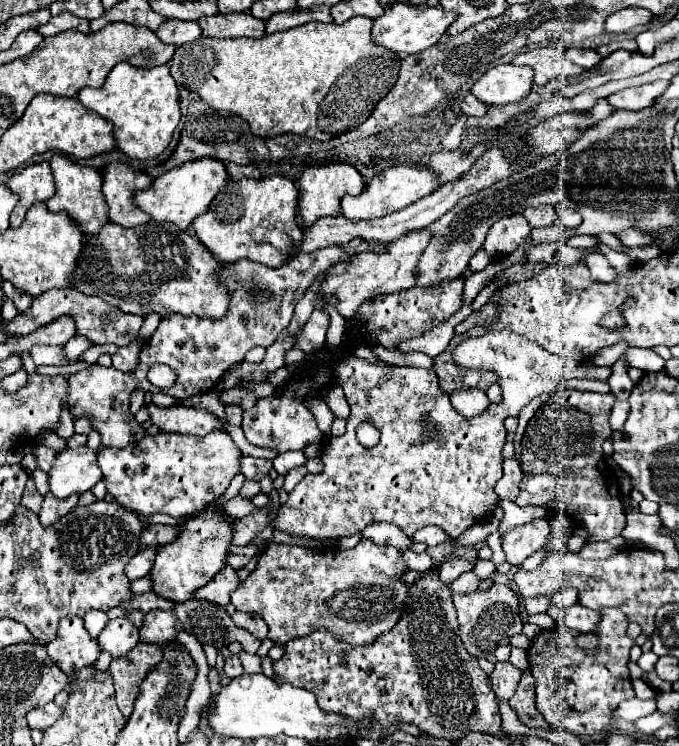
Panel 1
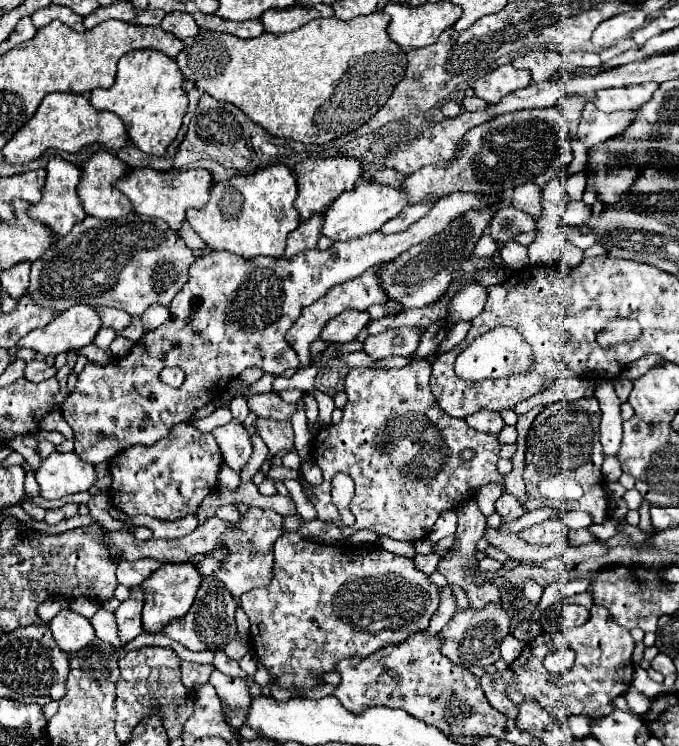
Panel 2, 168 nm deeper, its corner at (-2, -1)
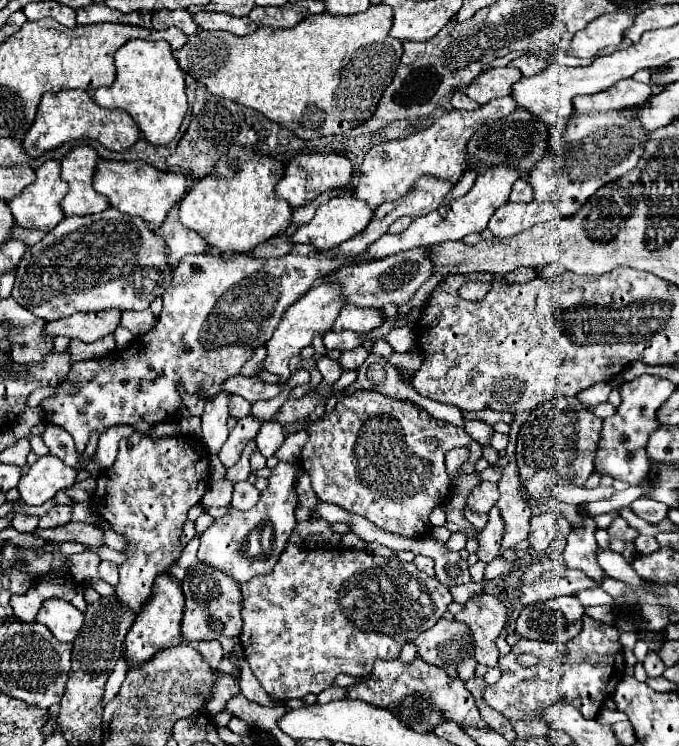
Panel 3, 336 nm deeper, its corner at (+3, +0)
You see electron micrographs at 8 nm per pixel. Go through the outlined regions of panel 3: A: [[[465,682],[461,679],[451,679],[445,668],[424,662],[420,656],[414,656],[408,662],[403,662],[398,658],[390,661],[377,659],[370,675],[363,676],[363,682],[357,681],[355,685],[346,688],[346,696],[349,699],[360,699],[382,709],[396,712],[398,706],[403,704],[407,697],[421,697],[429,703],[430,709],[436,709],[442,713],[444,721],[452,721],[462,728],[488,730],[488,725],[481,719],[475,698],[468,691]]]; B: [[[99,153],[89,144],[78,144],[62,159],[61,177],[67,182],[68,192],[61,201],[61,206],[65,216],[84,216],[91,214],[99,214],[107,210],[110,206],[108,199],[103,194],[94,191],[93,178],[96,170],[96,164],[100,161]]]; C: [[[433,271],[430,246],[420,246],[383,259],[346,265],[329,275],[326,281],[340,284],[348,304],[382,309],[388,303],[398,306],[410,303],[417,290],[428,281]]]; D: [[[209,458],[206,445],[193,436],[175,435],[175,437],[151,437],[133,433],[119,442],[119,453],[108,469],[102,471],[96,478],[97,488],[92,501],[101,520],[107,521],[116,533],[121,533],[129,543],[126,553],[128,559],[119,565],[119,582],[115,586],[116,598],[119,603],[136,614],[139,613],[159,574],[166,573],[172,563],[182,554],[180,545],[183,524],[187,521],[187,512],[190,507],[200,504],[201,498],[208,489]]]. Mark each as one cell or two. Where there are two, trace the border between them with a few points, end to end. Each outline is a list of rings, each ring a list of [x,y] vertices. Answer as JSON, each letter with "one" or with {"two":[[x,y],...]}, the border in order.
{"A":"one","B":"one","C":"one","D":"one"}

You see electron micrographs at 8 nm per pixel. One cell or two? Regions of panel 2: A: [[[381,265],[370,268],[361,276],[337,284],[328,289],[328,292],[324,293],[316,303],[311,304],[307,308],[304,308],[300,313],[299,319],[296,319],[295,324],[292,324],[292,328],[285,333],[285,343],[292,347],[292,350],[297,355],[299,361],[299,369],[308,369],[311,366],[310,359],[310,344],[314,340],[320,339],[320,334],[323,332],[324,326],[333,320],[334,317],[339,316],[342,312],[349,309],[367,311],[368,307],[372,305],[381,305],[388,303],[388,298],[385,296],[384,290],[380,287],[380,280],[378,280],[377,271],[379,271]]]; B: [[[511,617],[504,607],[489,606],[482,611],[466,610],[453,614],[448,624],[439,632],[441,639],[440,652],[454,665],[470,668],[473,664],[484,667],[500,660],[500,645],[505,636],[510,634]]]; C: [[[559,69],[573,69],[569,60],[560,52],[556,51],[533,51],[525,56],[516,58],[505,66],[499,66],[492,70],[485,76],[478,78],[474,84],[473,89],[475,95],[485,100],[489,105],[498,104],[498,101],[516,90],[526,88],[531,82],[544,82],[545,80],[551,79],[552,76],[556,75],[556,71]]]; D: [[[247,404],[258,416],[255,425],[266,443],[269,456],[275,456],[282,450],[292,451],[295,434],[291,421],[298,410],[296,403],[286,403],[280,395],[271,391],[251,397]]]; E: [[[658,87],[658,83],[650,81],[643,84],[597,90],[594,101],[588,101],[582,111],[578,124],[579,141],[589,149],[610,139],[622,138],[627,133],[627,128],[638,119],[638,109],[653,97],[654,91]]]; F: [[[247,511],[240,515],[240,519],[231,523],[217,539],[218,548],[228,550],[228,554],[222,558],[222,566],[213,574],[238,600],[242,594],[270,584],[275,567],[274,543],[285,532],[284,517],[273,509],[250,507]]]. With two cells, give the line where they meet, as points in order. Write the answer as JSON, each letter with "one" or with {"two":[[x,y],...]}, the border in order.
{"A":"one","B":"one","C":{"two":[[510,64],[517,68],[526,69],[529,72],[531,81]]},"D":{"two":[[258,417],[275,419],[281,422],[290,421]]},"E":{"two":[[593,102],[600,110],[605,112],[626,110],[628,108],[635,108],[637,110]]},"F":"one"}

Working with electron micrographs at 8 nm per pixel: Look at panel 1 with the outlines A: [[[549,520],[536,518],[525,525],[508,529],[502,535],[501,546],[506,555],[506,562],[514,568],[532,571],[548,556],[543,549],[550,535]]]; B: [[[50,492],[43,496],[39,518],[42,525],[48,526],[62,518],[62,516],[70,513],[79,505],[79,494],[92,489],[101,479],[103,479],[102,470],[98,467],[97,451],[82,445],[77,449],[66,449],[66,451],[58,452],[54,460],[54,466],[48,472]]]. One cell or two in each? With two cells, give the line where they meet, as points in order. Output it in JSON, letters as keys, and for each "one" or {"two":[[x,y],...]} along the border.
{"A":{"two":[[542,548],[528,556],[519,567]]},"B":{"two":[[50,492],[59,498],[65,498],[74,492],[78,494]]}}

